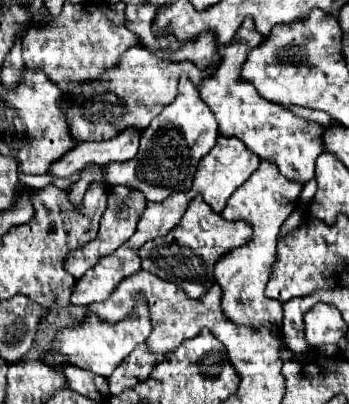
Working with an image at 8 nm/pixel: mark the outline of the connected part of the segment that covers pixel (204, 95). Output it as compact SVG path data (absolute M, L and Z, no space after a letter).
M247 19L239 27L233 41L221 47L223 61L221 61L221 67L217 67L217 73L209 77L209 81L201 83L201 87L197 89L201 93L201 99L215 111L215 117L219 121L219 135L237 137L259 159L267 159L275 163L287 179L307 183L309 179L315 177L315 159L325 151L323 147L325 129L317 121L297 117L285 107L263 99L261 95L257 95L251 83L245 83L237 77L249 51L261 43L263 43L263 35L255 31L253 19Z

